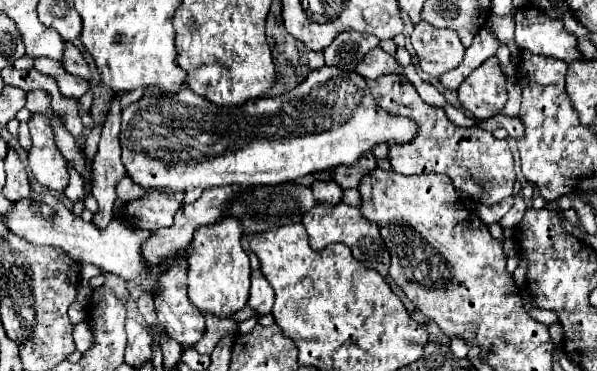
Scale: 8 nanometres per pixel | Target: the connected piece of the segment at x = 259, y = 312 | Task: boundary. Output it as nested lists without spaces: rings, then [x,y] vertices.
[[[260,270],[252,272],[252,286],[250,286],[248,306],[252,310],[256,310],[256,316],[264,316],[264,314],[270,314],[272,304],[274,304],[274,290],[272,290],[272,286],[260,274]]]

